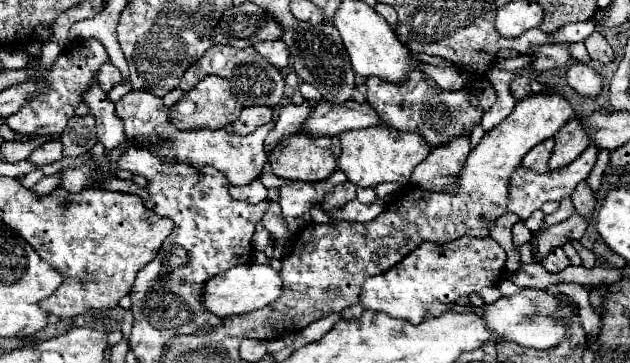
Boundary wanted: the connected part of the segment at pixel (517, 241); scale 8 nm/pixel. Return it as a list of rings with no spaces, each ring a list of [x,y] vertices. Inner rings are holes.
[[[518,221],[518,223],[512,227],[512,239],[514,239],[514,245],[520,247],[520,245],[524,245],[526,241],[532,239],[532,231],[530,231],[522,221]]]

